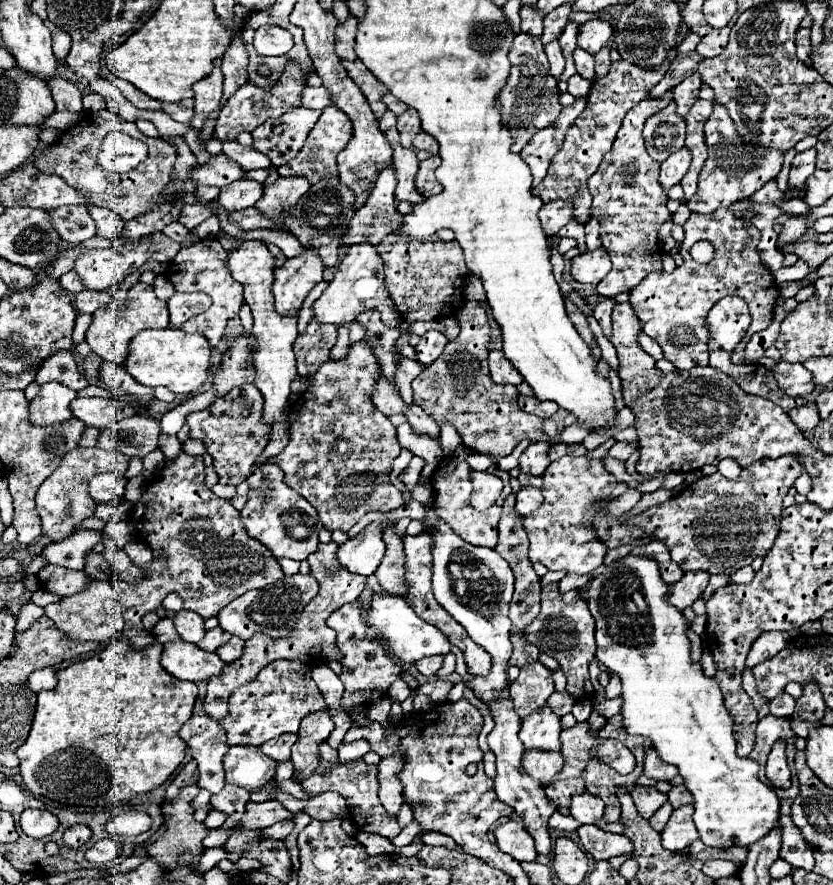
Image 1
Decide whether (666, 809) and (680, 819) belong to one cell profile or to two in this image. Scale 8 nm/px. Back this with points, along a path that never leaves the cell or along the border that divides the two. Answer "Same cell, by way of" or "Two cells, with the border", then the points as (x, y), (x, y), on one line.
Two cells, with the border (661, 833), (664, 830), (665, 824), (667, 824), (667, 822), (669, 821), (669, 818), (671, 817), (671, 814), (673, 813), (674, 809)

